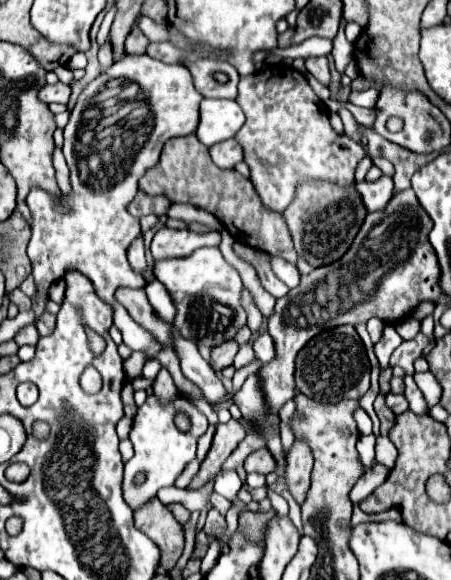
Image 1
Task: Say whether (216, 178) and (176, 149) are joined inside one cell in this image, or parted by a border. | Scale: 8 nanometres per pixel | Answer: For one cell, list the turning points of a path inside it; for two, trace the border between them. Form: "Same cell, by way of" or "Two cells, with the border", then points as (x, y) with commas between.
Same cell, by way of (196, 166)

